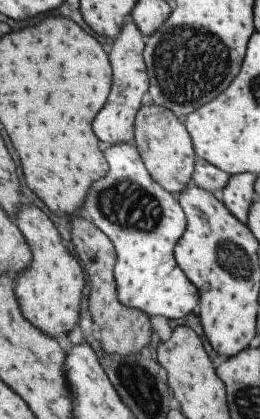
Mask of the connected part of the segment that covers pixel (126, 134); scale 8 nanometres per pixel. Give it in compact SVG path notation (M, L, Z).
M130 18L124 22L118 36L114 38L114 46L110 52L110 64L114 72L112 80L112 92L104 104L104 108L94 118L94 134L108 144L116 142L132 142L134 138L134 123L138 110L142 104L144 94L149 90L150 79L147 73L147 66L143 57L146 37L140 32L136 23Z

